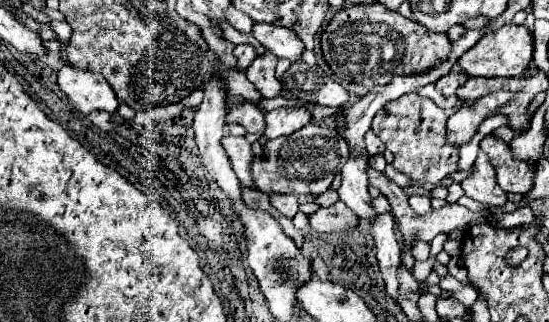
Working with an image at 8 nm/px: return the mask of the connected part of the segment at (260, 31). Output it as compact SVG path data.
M255 24L253 36L271 50L277 58L287 58L291 62L301 62L305 44L289 28L277 28L273 24Z

